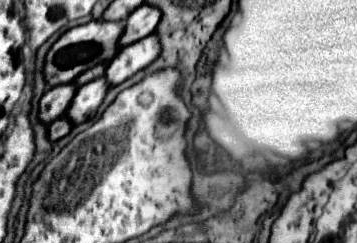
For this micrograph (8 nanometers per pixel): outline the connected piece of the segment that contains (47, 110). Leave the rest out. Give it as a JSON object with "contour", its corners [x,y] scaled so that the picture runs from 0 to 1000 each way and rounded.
{"contour":[[[193,337],[193,346],[176,346],[176,354],[154,354],[143,370],[126,379],[126,395],[115,403],[115,444],[109,444],[109,486],[120,502],[148,502],[171,477],[182,477],[204,395],[216,387],[221,354],[210,337]]]}

